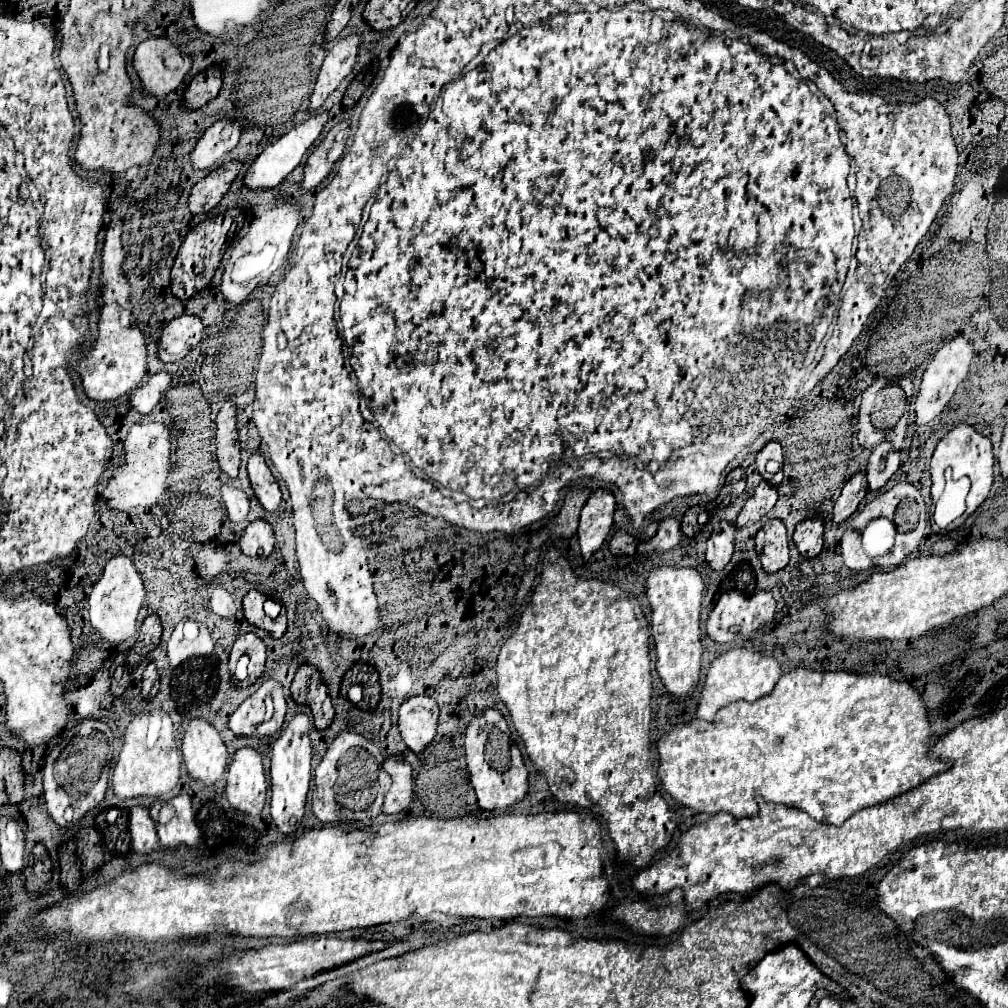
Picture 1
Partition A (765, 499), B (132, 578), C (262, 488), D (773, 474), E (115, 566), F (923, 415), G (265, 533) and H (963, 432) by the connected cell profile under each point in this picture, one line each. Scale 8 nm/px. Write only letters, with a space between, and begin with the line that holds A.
A
B E
C
D
F
G
H

